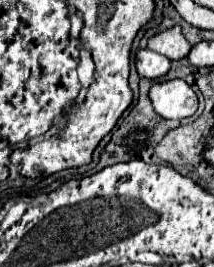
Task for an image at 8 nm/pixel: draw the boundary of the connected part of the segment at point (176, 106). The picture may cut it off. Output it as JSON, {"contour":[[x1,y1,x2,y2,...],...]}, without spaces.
{"contour":[[182,79,152,83,148,97,152,101,154,111,164,119,190,117,190,115,194,115,194,111,198,107,196,93]]}

